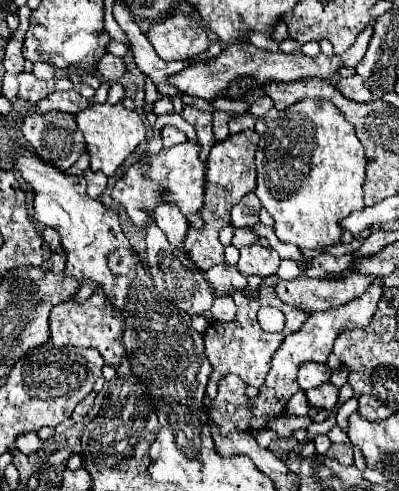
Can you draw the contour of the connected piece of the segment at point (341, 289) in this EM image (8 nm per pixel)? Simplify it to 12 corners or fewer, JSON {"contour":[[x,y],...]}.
{"contour":[[297,277],[275,295],[305,313],[339,307],[377,277]]}

